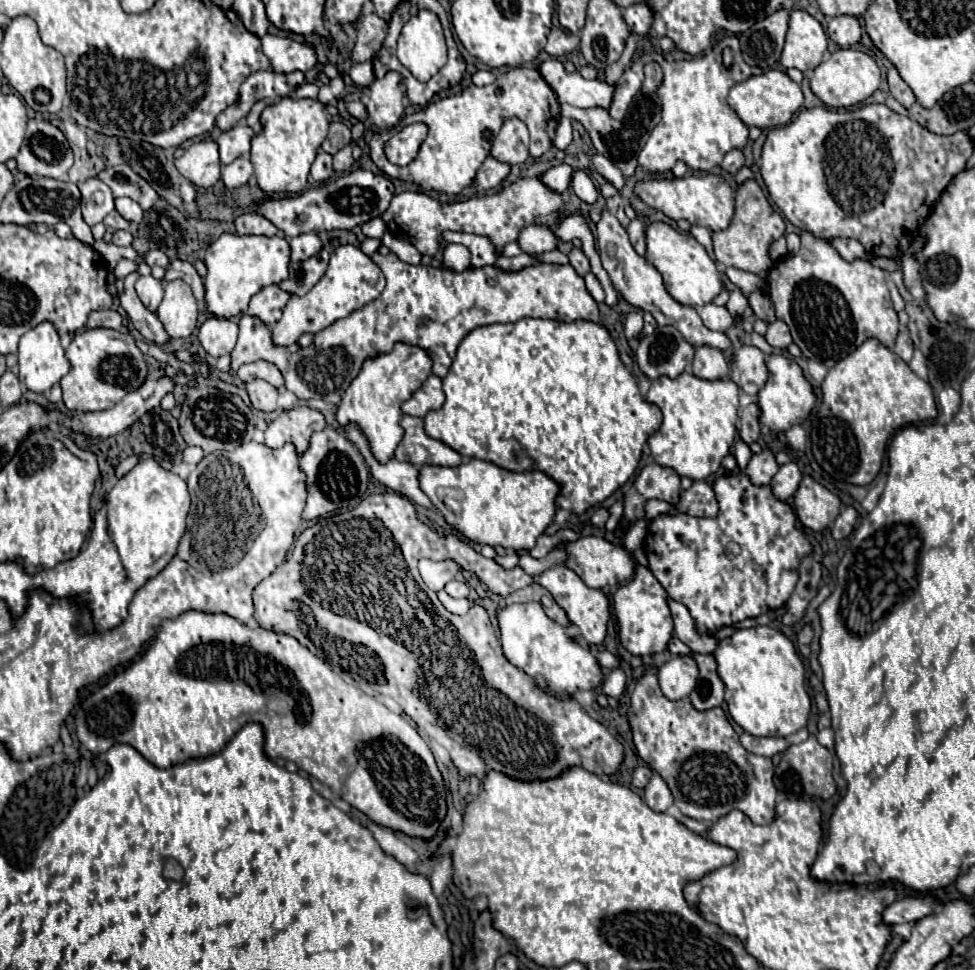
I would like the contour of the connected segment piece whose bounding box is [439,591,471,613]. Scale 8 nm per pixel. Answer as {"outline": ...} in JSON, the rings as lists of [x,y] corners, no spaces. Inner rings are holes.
{"outline":[[[445,591],[439,593],[439,599],[441,599],[443,605],[445,605],[449,611],[453,611],[453,613],[465,613],[465,611],[471,607],[471,601],[469,601],[469,599],[453,599],[453,597],[449,597]]]}

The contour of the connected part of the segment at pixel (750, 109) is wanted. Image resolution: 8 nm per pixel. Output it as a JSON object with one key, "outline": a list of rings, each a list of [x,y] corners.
{"outline":[[[767,71],[763,75],[753,75],[733,85],[729,91],[729,105],[747,127],[771,129],[777,125],[787,125],[791,121],[791,117],[803,105],[803,93],[801,93],[801,87],[787,77],[787,73]]]}

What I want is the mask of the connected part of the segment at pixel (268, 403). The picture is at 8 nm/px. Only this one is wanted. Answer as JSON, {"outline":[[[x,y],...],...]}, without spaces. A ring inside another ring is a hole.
{"outline":[[[255,379],[245,383],[249,399],[255,409],[259,411],[273,411],[277,409],[277,389],[263,379]]]}

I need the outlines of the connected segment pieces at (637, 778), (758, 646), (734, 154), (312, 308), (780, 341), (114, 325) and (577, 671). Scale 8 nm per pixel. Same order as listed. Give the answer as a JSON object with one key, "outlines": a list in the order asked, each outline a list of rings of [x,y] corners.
{"outlines":[[[[641,765],[641,767],[637,767],[635,773],[633,773],[633,785],[639,787],[639,789],[645,789],[651,777],[653,777],[653,771],[651,771],[647,765]]],[[[773,627],[737,629],[715,649],[717,671],[727,687],[729,713],[737,725],[757,737],[787,737],[805,727],[811,701],[805,691],[805,667],[789,637]]],[[[731,149],[731,151],[725,155],[721,167],[723,167],[725,171],[729,171],[729,173],[737,173],[737,171],[743,167],[743,163],[745,163],[745,157],[743,157],[741,149]]],[[[341,245],[331,253],[329,267],[325,275],[315,283],[315,287],[305,295],[291,295],[289,303],[283,309],[283,317],[275,323],[273,343],[275,345],[291,345],[303,333],[319,333],[327,325],[337,319],[347,317],[351,311],[365,307],[369,301],[377,299],[385,289],[385,277],[381,269],[355,245]]],[[[773,321],[773,323],[769,323],[769,329],[765,333],[765,339],[775,349],[787,349],[789,343],[791,343],[789,327],[783,321]]],[[[107,309],[107,311],[93,311],[89,315],[89,321],[87,321],[87,327],[89,329],[95,329],[95,327],[109,327],[109,329],[121,329],[123,327],[123,319],[121,315],[115,311],[115,309]]],[[[523,603],[523,605],[507,605],[497,609],[499,621],[499,639],[507,661],[521,671],[525,671],[533,679],[541,679],[547,683],[549,693],[567,697],[575,695],[581,689],[593,689],[601,681],[601,667],[597,659],[591,655],[587,645],[579,645],[573,641],[565,627],[551,621],[539,603]]]]}

